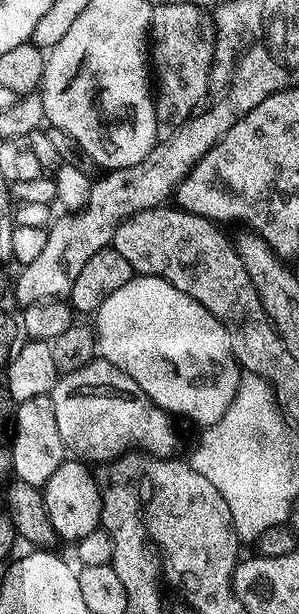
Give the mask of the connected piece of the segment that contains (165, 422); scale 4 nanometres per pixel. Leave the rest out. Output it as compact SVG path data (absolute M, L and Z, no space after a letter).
M96 359L81 367L81 371L62 374L49 396L64 447L84 463L109 463L128 450L152 453L155 457L170 457L176 452L176 422L113 363Z

